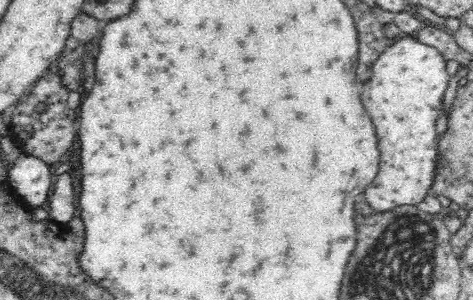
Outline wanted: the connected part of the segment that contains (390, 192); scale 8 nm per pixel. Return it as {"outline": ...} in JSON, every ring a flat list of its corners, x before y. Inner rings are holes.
{"outline":[[401,35,389,47,382,51,373,62,370,77,364,82,361,101,373,119,379,149,381,149,381,167,375,177,375,185,369,185,365,191,367,203,375,211,389,211,393,208,411,205,415,206,425,199,433,185,435,169,437,169,437,147,433,143,437,119,443,113,443,93,449,85,451,78,445,68,446,59,437,49,420,43,415,36]]}

